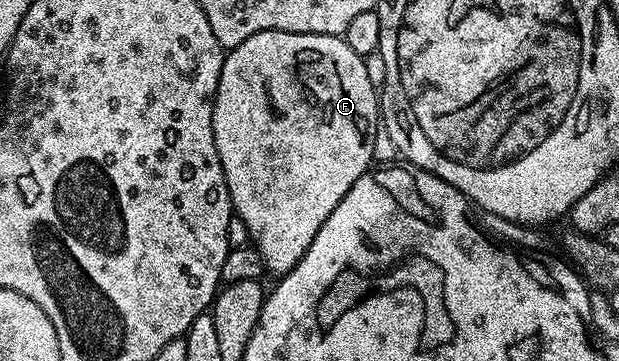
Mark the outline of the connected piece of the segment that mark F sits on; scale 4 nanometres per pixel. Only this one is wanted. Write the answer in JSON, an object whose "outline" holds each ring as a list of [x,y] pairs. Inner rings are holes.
{"outline":[[[261,31],[257,35],[249,35],[249,39],[245,39],[245,43],[241,43],[237,48],[230,50],[223,58],[223,66],[221,67],[221,79],[219,86],[215,92],[215,106],[213,107],[213,135],[217,143],[217,155],[221,155],[221,167],[225,171],[225,179],[229,187],[229,195],[231,196],[231,208],[234,216],[239,217],[245,223],[247,228],[247,236],[253,242],[259,254],[263,257],[263,263],[268,274],[284,275],[294,267],[294,265],[302,259],[305,251],[309,251],[309,247],[313,243],[313,239],[317,235],[317,231],[321,231],[321,227],[325,223],[325,219],[333,211],[333,207],[337,207],[337,203],[341,203],[341,199],[345,199],[345,195],[349,191],[349,187],[353,187],[353,183],[357,183],[357,179],[361,179],[361,175],[365,175],[367,170],[372,168],[373,162],[377,157],[377,138],[381,133],[381,97],[377,92],[377,88],[369,81],[368,72],[364,58],[357,55],[357,51],[353,51],[353,47],[349,47],[349,43],[344,41],[342,36],[334,33],[290,33],[289,31]]]}

